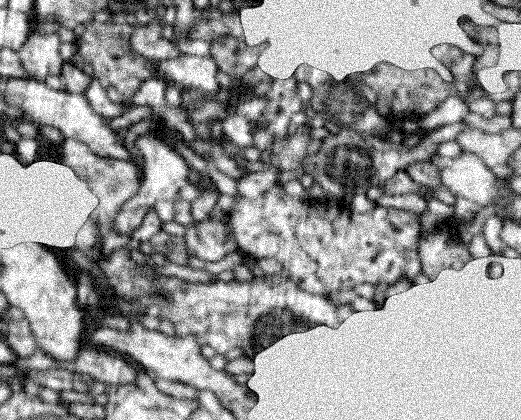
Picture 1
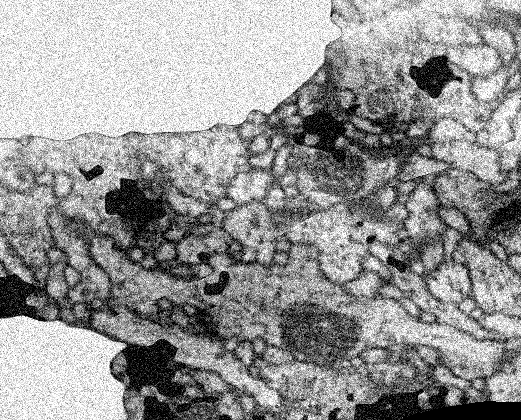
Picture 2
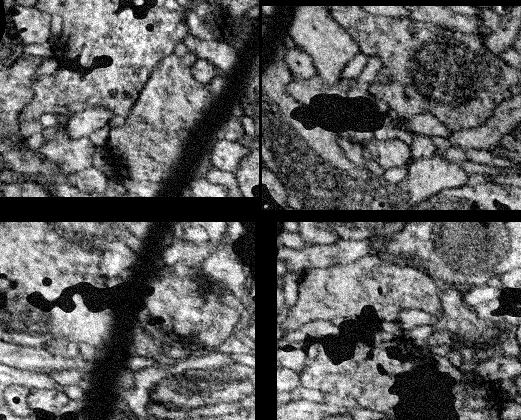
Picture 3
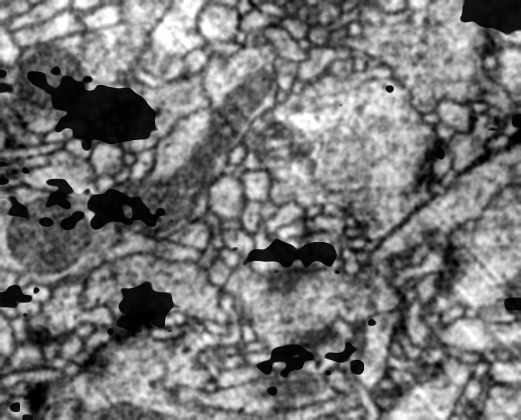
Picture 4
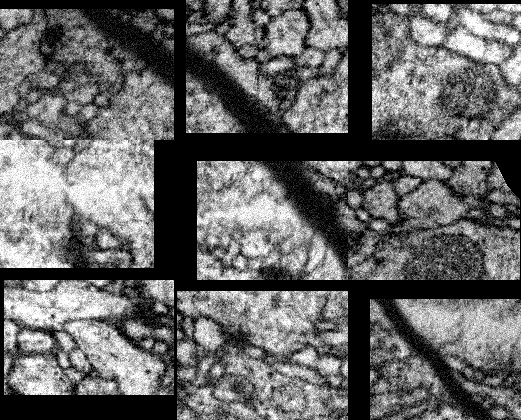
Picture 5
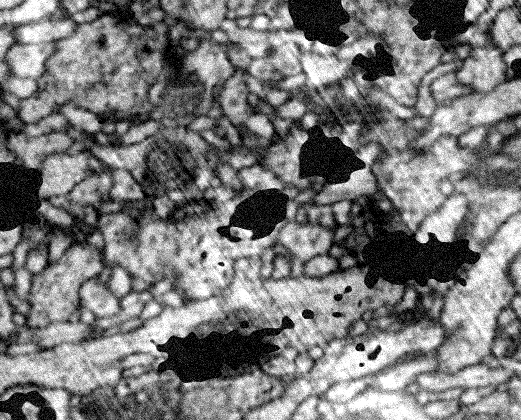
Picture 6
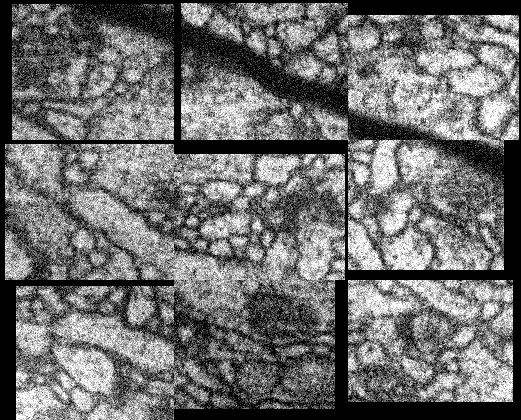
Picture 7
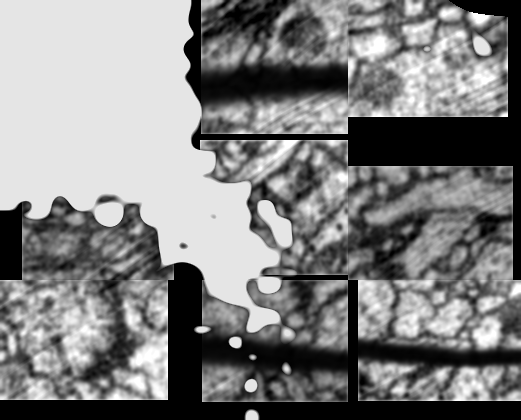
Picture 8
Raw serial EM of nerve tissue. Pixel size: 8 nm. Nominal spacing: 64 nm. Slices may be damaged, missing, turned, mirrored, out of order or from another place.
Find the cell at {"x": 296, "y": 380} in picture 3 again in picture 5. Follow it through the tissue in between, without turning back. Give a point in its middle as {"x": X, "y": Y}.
{"x": 291, "y": 370}

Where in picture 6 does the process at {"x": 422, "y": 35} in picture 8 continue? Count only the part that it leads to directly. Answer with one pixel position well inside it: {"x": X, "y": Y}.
{"x": 42, "y": 32}

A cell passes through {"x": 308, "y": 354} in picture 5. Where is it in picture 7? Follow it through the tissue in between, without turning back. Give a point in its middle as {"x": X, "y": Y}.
{"x": 293, "y": 350}

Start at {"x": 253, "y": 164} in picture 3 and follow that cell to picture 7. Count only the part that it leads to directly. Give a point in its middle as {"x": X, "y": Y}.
{"x": 314, "y": 173}

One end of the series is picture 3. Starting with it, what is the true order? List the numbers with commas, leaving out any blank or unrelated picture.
3, 4, 5, 8, 7, 2, 6, 1

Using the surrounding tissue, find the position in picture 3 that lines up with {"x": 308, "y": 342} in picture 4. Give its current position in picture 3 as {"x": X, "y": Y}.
{"x": 182, "y": 341}

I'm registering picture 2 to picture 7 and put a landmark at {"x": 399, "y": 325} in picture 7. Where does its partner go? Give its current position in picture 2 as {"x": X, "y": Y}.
{"x": 431, "y": 351}

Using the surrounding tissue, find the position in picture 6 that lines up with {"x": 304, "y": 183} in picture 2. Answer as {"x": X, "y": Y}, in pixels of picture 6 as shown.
{"x": 203, "y": 177}

